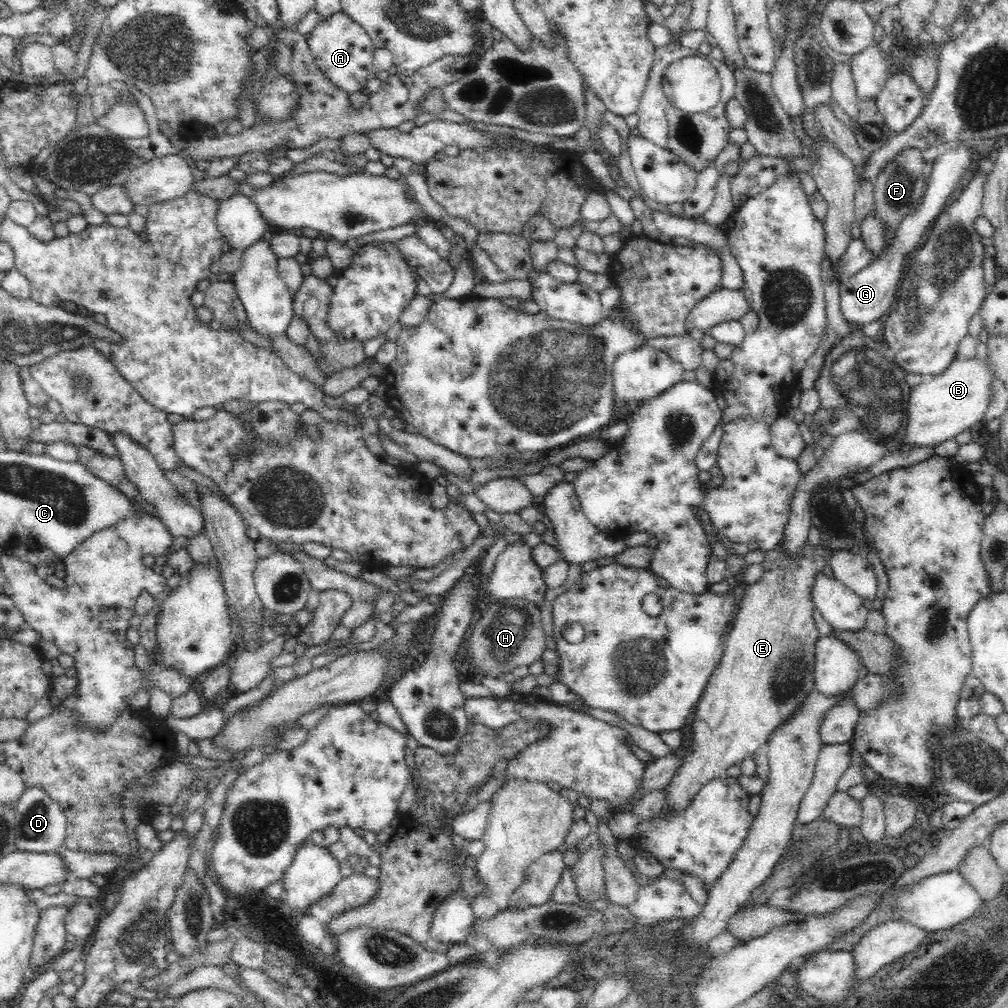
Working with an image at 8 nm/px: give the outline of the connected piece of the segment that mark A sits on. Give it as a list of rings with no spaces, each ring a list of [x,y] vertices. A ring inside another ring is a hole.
[[[343,10],[326,16],[314,26],[309,36],[304,38],[320,74],[346,93],[362,91],[373,78],[376,78],[376,68],[373,66],[375,46],[372,39],[364,28]]]

